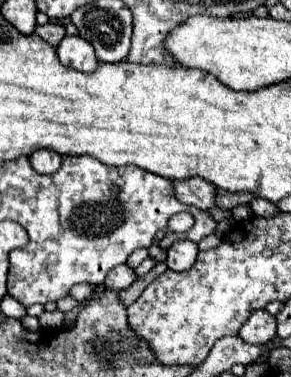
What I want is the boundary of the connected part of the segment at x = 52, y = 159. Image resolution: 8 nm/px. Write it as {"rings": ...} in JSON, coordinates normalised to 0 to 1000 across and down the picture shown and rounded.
{"rings":[[[131,395],[124,406],[103,411],[103,432],[117,443],[117,454],[144,459],[144,464],[172,464],[206,443],[213,411],[199,411],[179,395]]]}

